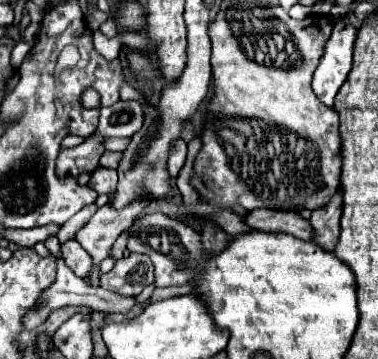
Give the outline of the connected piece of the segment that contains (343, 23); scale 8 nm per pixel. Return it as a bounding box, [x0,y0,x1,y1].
[313,18,357,108]

